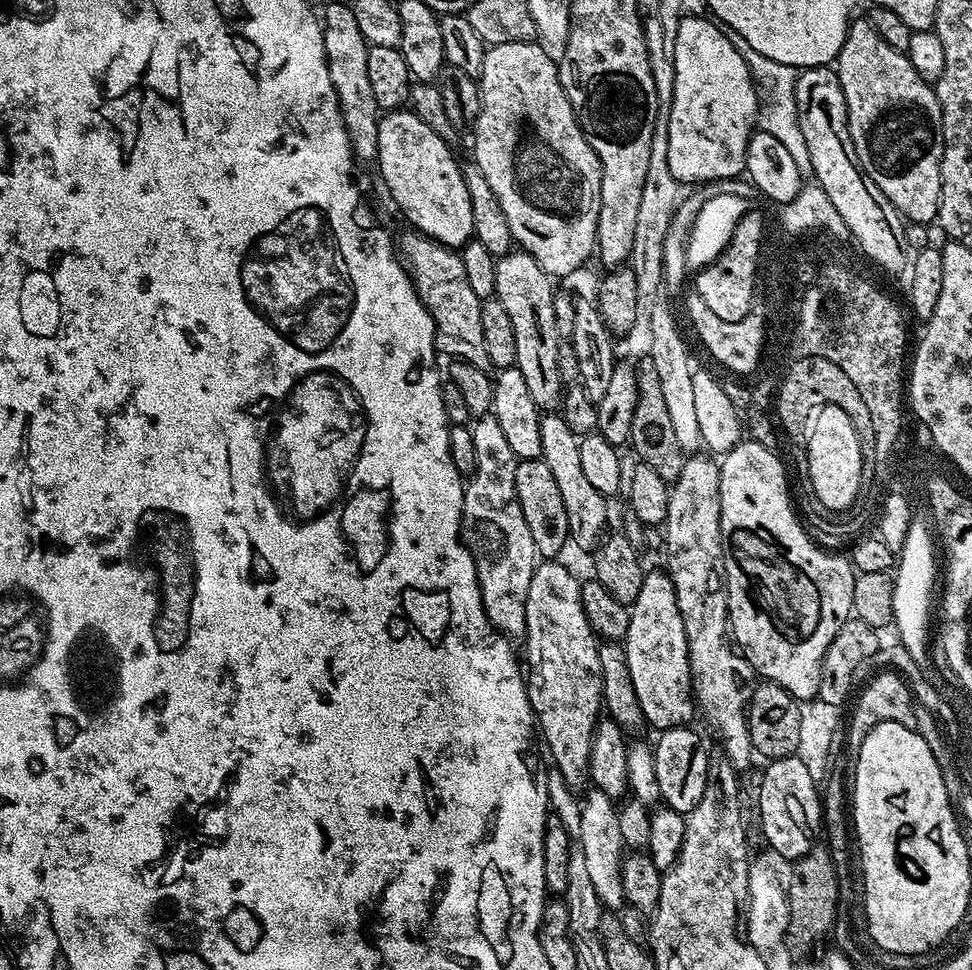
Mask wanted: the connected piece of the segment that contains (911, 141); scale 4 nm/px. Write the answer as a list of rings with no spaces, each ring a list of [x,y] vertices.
[[[867,18],[853,19],[848,25],[844,45],[836,55],[834,67],[842,94],[846,98],[848,129],[858,154],[860,169],[865,176],[874,178],[874,186],[890,198],[897,212],[905,221],[913,224],[931,225],[936,220],[940,205],[940,163],[944,157],[944,131],[940,128],[942,110],[936,97],[936,89],[927,84],[914,70],[910,58],[882,42],[878,30]]]

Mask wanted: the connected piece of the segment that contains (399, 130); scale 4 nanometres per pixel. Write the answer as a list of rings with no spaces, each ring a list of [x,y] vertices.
[[[388,110],[380,116],[376,160],[393,202],[415,231],[445,249],[460,250],[473,239],[474,215],[461,161],[456,161],[448,148],[449,141],[434,134],[414,111]]]

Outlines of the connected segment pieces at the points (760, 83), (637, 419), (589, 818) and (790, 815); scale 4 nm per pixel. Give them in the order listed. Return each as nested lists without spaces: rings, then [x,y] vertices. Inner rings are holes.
[[[719,23],[719,25],[722,34],[726,38],[730,38],[731,44],[742,53],[743,60],[746,61],[748,68],[752,72],[753,80],[756,81],[757,87],[761,88],[761,106],[760,113],[757,116],[757,127],[761,131],[773,135],[789,151],[794,162],[797,163],[801,179],[813,179],[813,166],[810,163],[810,154],[806,147],[806,138],[803,137],[797,108],[796,82],[799,76],[798,70],[794,67],[786,66],[785,63],[766,58],[765,55],[750,47],[749,43],[733,27],[727,26],[726,23]]]
[[[641,355],[642,358],[635,365],[635,376],[637,378],[638,398],[635,408],[631,432],[629,437],[630,446],[633,446],[639,457],[637,459],[652,470],[657,471],[658,476],[669,484],[675,483],[678,474],[681,473],[686,456],[678,445],[675,437],[674,426],[671,425],[670,414],[663,399],[661,378],[658,375],[652,356]]]
[[[592,786],[583,793],[580,813],[582,822],[578,826],[581,829],[582,849],[586,854],[587,870],[591,875],[591,881],[594,882],[595,893],[605,909],[623,909],[626,901],[622,886],[622,862],[626,849],[619,826],[617,801],[608,797],[602,789]]]
[[[797,755],[784,756],[773,760],[764,769],[765,777],[761,786],[760,828],[764,831],[764,840],[788,862],[795,862],[805,856],[817,843],[822,832],[822,796],[816,793],[818,781],[810,776],[805,763]]]

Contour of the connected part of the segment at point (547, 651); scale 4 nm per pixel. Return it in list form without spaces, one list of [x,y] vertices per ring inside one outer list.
[[[560,562],[537,563],[530,578],[530,590],[526,594],[526,630],[522,637],[524,652],[528,655],[526,683],[532,715],[543,743],[544,740],[548,743],[548,752],[552,755],[551,763],[560,771],[562,778],[566,778],[566,782],[573,790],[580,790],[590,780],[591,742],[596,722],[602,716],[604,703],[600,644],[582,610],[581,581],[576,580],[575,574],[566,565],[556,563]]]

